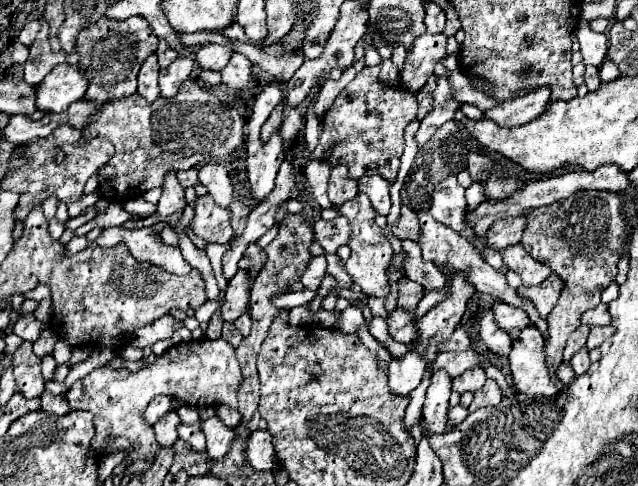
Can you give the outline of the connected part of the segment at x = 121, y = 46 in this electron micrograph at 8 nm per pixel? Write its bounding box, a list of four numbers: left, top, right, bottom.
[76,16,158,102]

